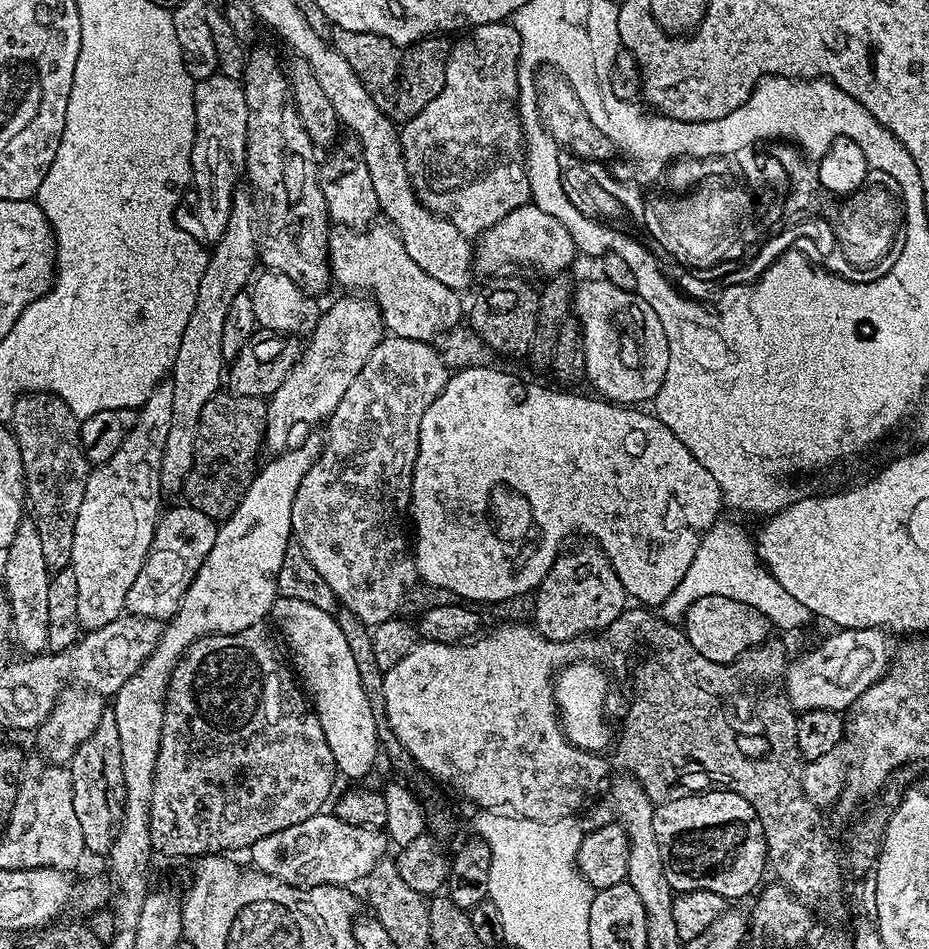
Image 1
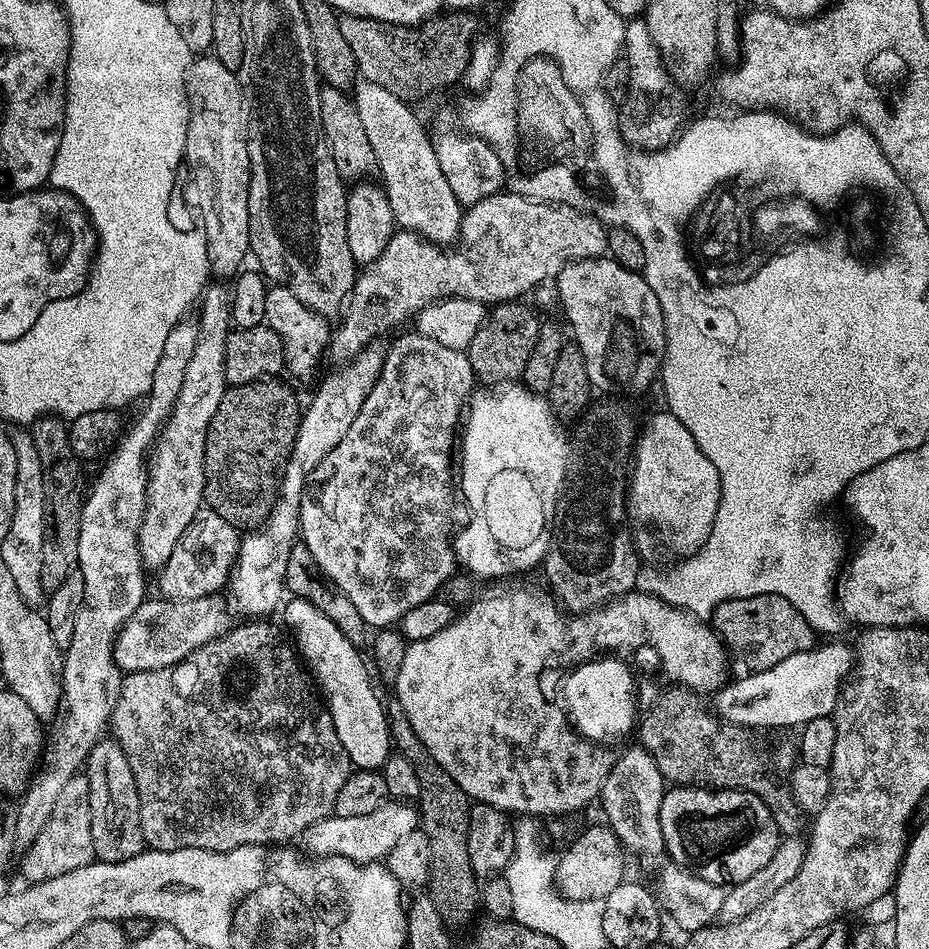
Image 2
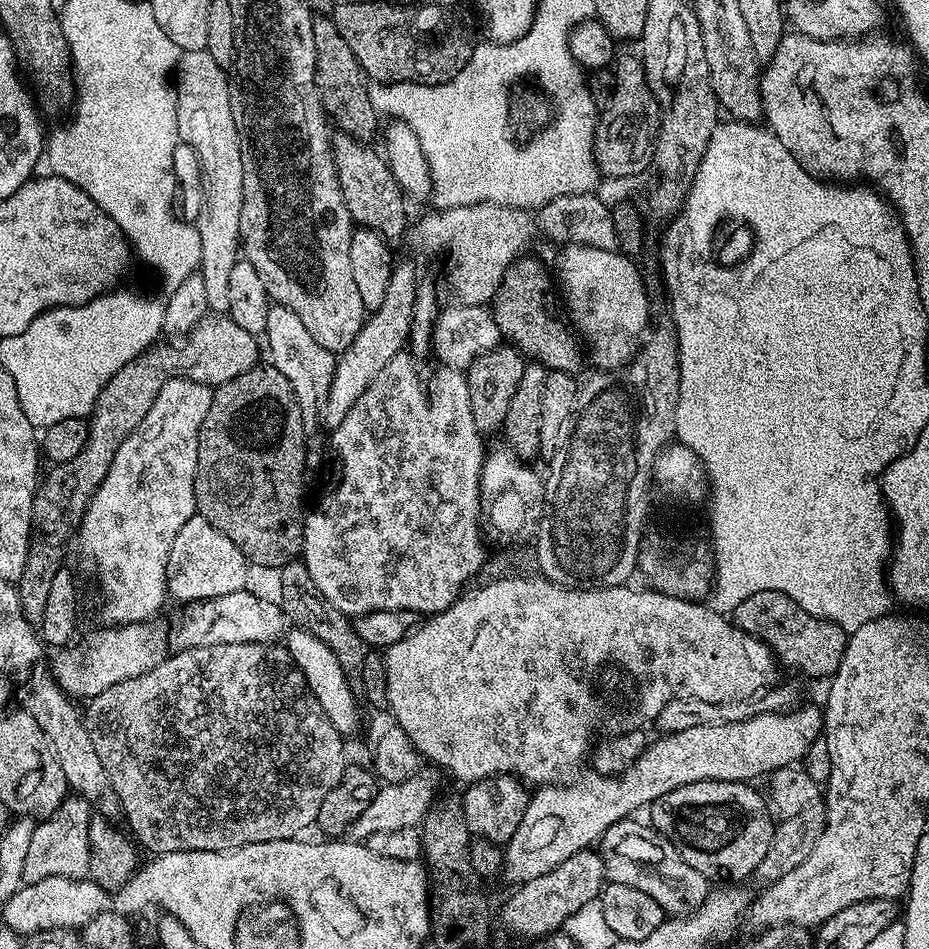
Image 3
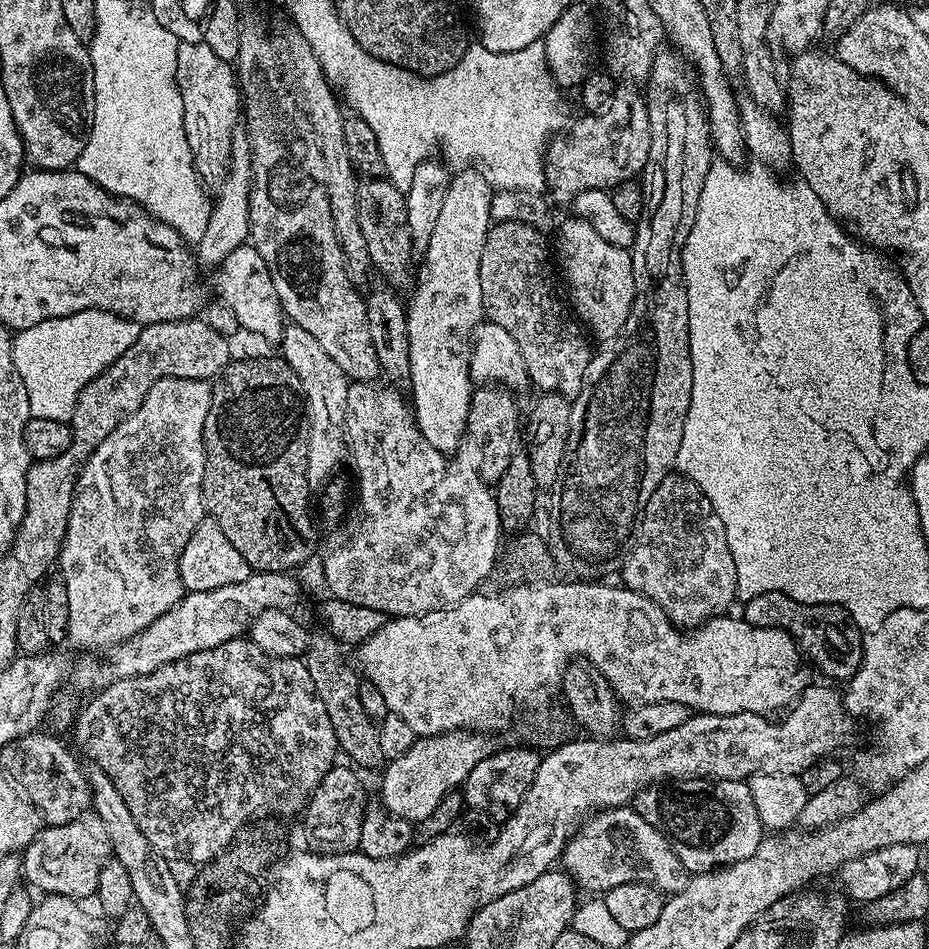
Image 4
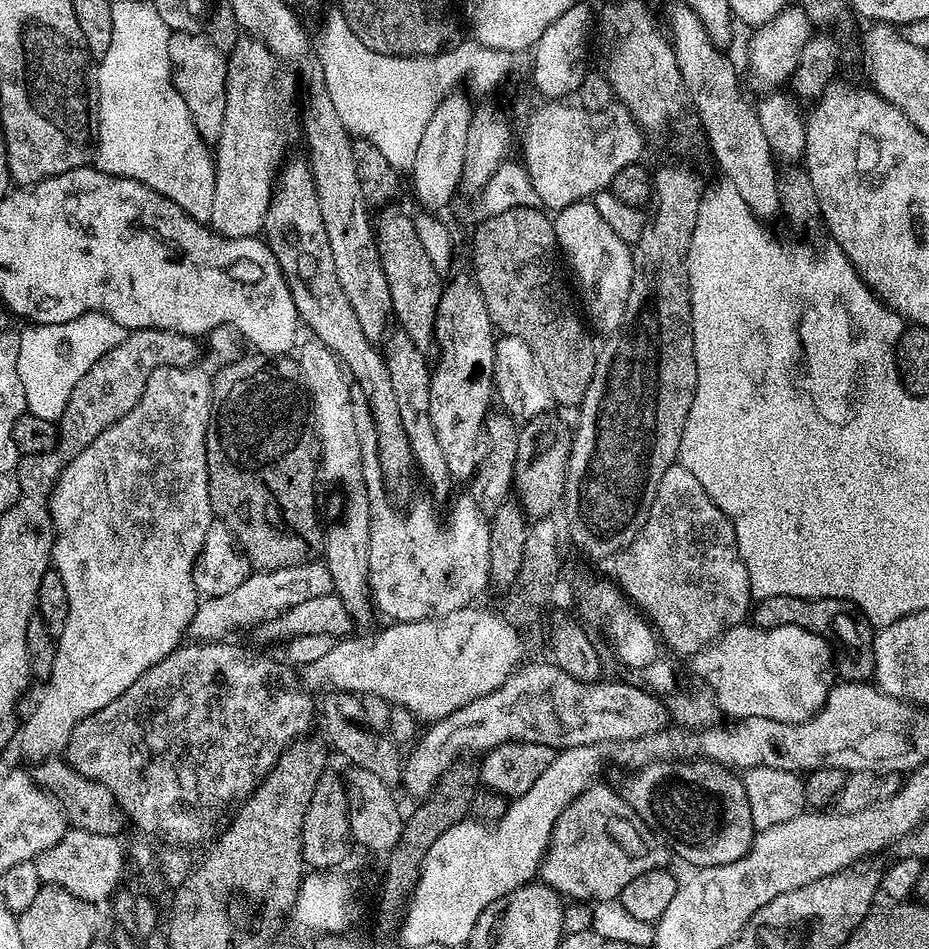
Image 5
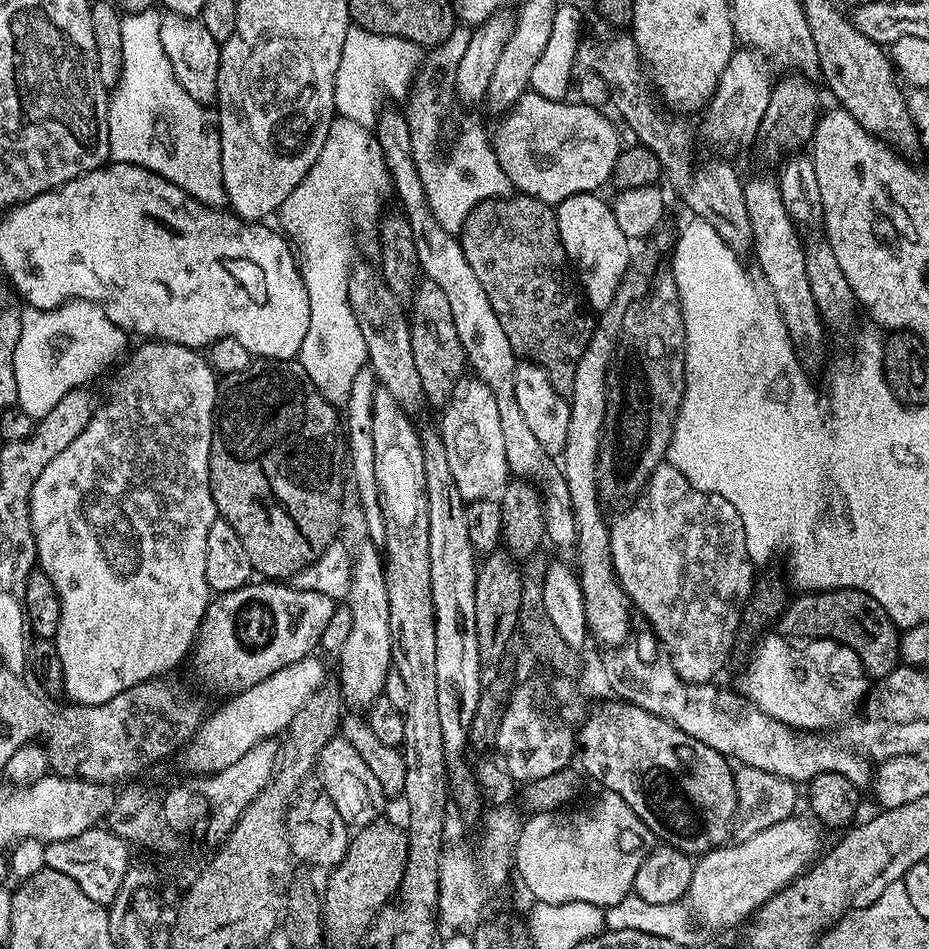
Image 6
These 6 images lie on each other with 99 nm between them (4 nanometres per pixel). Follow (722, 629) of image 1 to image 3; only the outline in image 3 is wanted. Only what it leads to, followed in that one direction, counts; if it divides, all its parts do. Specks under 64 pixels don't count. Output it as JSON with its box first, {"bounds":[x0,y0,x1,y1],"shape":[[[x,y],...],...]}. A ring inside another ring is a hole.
{"bounds":[730,592,849,678],"shape":[[[760,592],[738,605],[730,616],[737,628],[764,643],[783,667],[797,668],[808,676],[831,678],[848,645],[849,633],[840,625],[819,620],[781,592]]]}

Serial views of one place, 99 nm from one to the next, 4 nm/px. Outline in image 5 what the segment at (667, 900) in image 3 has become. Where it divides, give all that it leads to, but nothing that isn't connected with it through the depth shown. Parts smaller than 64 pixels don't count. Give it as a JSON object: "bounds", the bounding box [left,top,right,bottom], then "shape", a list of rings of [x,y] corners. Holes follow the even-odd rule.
{"bounds":[538,782,670,902],"shape":[[[597,782],[578,794],[578,798],[574,798],[574,802],[570,802],[570,806],[562,810],[558,822],[552,827],[552,841],[544,851],[544,861],[540,864],[538,876],[543,883],[560,893],[561,897],[573,896],[572,900],[576,902],[599,902],[619,898],[626,882],[634,882],[638,874],[664,868],[667,860],[670,860],[668,845],[625,802],[617,789],[615,792],[614,789],[607,788],[604,782]]]}

